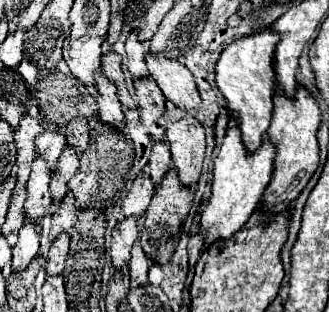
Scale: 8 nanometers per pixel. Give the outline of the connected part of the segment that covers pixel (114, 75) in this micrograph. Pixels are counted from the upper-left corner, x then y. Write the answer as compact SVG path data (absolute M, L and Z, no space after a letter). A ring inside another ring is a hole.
M112 49L102 53L102 71L104 75L108 75L108 79L116 85L116 93L118 93L118 99L122 105L126 107L134 107L134 99L130 97L128 89L126 89L126 83L124 83L124 75L122 75L122 59L118 53L114 53Z

